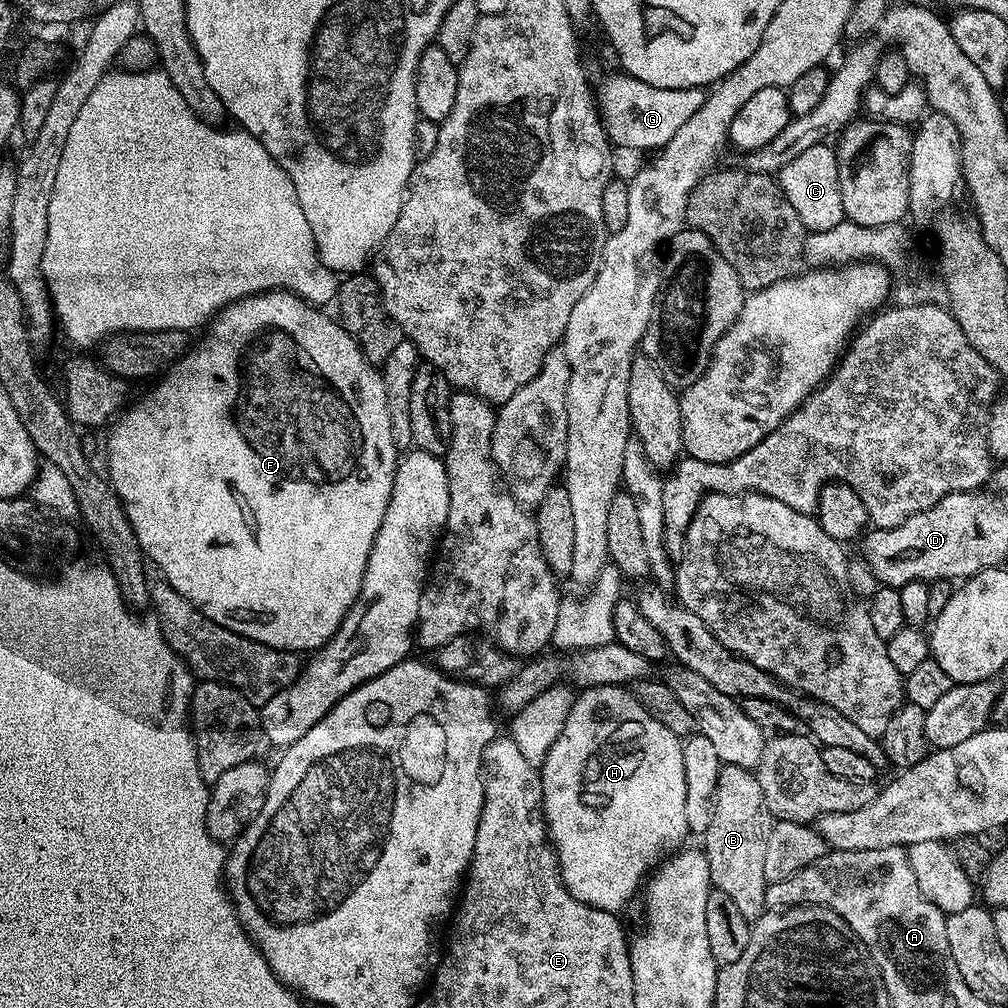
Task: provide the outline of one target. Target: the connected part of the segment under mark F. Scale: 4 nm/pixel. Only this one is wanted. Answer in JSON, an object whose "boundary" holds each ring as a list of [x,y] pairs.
{"boundary":[[[283,290],[259,292],[257,296],[247,296],[226,305],[223,310],[212,317],[206,331],[203,333],[205,336],[197,344],[195,341],[194,347],[185,355],[184,359],[176,361],[167,372],[163,373],[162,378],[155,381],[155,384],[157,383],[156,388],[150,389],[136,405],[133,403],[107,429],[107,432],[109,432],[108,472],[106,471],[106,479],[112,485],[113,490],[116,491],[116,497],[122,502],[130,526],[140,543],[140,549],[144,551],[145,557],[151,563],[153,560],[160,567],[160,572],[164,575],[161,577],[170,587],[178,590],[178,594],[182,594],[182,598],[186,598],[202,614],[206,614],[206,618],[218,622],[218,626],[226,626],[254,642],[277,648],[280,652],[294,652],[297,654],[311,654],[317,648],[322,647],[325,642],[331,640],[333,634],[338,630],[338,626],[346,618],[350,606],[358,598],[360,587],[362,586],[362,578],[366,574],[366,562],[370,558],[370,550],[374,546],[374,538],[378,534],[378,526],[382,526],[382,514],[386,514],[386,506],[390,502],[390,490],[394,490],[394,474],[398,463],[398,449],[394,438],[390,434],[390,410],[386,406],[386,390],[384,389],[384,378],[381,369],[365,358],[362,350],[357,346],[355,338],[345,330],[339,319],[332,317],[331,320],[324,312],[327,311],[311,304],[305,304],[299,296]]]}

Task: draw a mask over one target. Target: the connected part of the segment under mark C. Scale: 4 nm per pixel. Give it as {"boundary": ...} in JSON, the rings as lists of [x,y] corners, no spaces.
{"boundary":[[[831,143],[810,146],[810,150],[798,154],[794,162],[786,162],[786,166],[778,174],[778,183],[790,206],[794,206],[798,218],[802,218],[802,226],[809,233],[828,230],[846,219],[842,206],[842,190],[838,182],[836,150]]]}

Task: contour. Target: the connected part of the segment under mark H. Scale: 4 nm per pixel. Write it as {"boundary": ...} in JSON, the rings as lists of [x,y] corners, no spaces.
{"boundary":[[[616,684],[583,689],[573,699],[570,715],[566,717],[566,722],[562,726],[562,734],[558,734],[558,742],[554,742],[554,746],[550,746],[538,771],[544,810],[544,827],[548,830],[551,851],[554,856],[556,852],[556,860],[560,863],[561,877],[559,876],[559,879],[562,881],[564,889],[574,898],[578,898],[578,902],[589,904],[598,910],[619,913],[620,908],[626,907],[628,899],[635,894],[636,887],[638,887],[638,892],[649,873],[661,861],[673,855],[685,843],[685,841],[683,842],[684,835],[689,835],[690,829],[686,822],[686,776],[682,774],[681,737],[670,734],[670,730],[666,730],[666,726],[662,726],[662,722],[650,718],[650,714],[646,714],[646,710],[627,687]]]}

